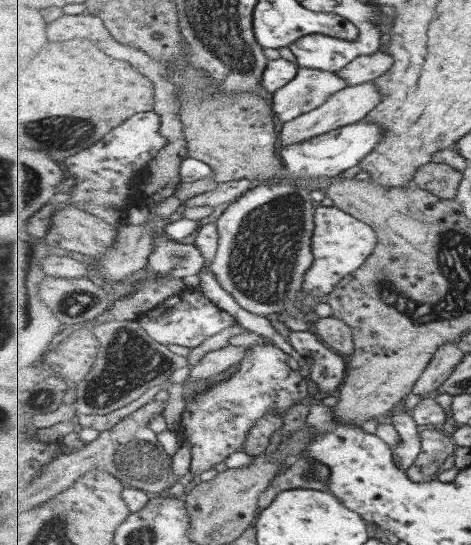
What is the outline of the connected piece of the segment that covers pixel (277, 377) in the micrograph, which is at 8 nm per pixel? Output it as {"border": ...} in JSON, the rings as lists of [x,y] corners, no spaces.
{"border":[[[271,342],[249,347],[239,371],[231,379],[187,398],[187,408],[181,414],[181,422],[175,432],[181,441],[191,445],[189,472],[197,475],[207,472],[215,464],[225,462],[229,455],[245,450],[251,429],[259,419],[273,411],[284,415],[286,408],[308,398],[313,388],[312,383],[293,370],[287,364],[287,358],[287,352]]]}

